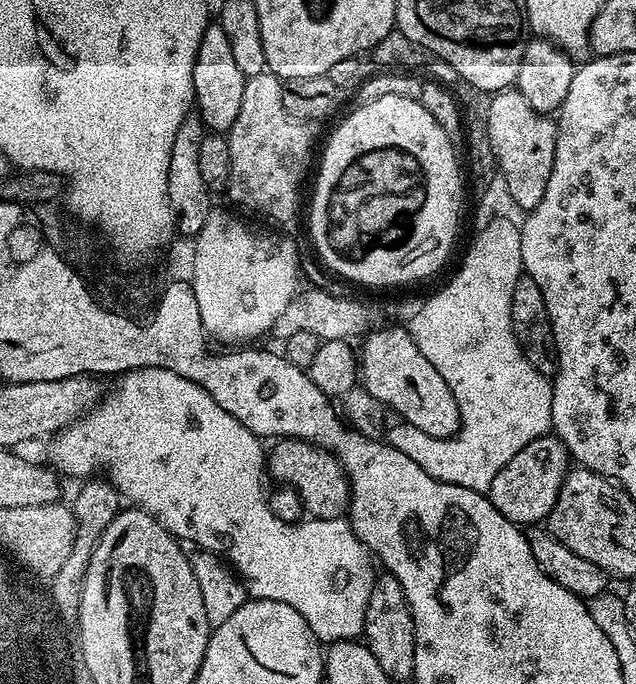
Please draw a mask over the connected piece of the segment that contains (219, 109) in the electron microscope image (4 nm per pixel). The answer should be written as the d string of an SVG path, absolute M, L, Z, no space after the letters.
M218 22L209 23L207 30L202 34L202 42L198 42L198 58L194 62L194 108L209 133L227 134L234 122L238 122L245 79L242 70L238 70L237 64L234 63L234 54L230 50L230 42L226 39L226 30L222 30Z

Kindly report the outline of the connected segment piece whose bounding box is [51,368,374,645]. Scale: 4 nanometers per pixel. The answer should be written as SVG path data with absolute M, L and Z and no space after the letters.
M139 368L133 372L123 373L119 377L120 389L112 392L108 397L101 399L96 407L85 412L79 420L68 425L51 441L52 460L57 473L68 476L80 476L79 478L92 478L97 474L104 473L107 479L116 487L117 492L129 505L138 505L143 512L148 512L160 523L163 528L175 536L181 542L196 544L197 549L204 549L207 552L219 554L235 571L238 573L240 580L243 581L244 587L247 588L247 595L258 600L274 600L286 602L286 606L294 606L302 618L316 634L316 639L325 645L334 644L337 640L355 640L363 633L364 619L366 618L366 606L368 605L368 595L372 589L374 571L368 564L364 564L366 549L364 543L354 534L351 523L347 519L339 520L313 520L305 518L298 524L283 524L274 514L270 514L266 487L266 448L263 448L261 437L255 436L250 428L245 426L243 420L234 418L202 386L182 378L165 368Z

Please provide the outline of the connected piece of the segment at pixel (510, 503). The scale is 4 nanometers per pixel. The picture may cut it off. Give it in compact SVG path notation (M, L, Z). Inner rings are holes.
M555 434L539 436L537 440L530 442L530 446L522 446L522 450L518 450L518 454L514 454L514 458L510 458L506 466L502 466L502 470L494 476L494 482L489 486L486 495L491 500L494 510L502 514L502 518L506 518L512 524L536 526L547 521L548 515L554 510L558 494L562 490L562 482L567 478L569 471L570 457L564 443Z

